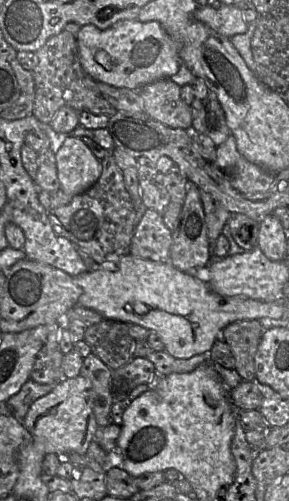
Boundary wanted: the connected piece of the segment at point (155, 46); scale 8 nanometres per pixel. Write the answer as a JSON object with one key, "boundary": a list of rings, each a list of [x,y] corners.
{"boundary":[[[119,21],[108,29],[85,25],[76,35],[83,70],[97,82],[118,88],[139,90],[152,82],[169,79],[181,65],[178,44],[157,21]]]}

